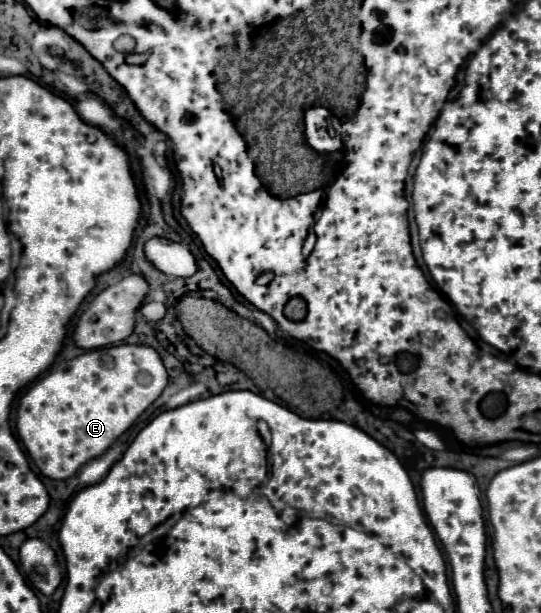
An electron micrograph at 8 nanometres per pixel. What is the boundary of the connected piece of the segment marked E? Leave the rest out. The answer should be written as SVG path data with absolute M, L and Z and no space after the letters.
M120 344L86 351L70 361L64 371L50 371L40 377L22 397L16 411L16 431L28 456L34 459L42 475L50 479L68 479L84 463L102 455L162 393L168 383L168 373L162 359L152 347Z

